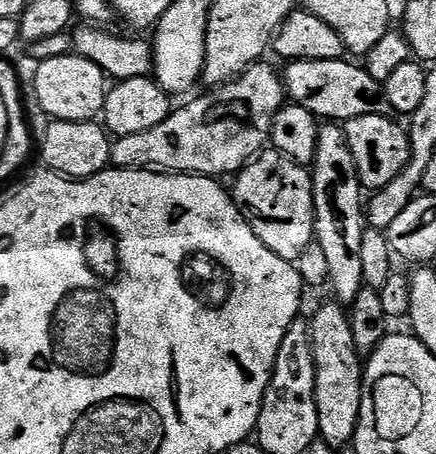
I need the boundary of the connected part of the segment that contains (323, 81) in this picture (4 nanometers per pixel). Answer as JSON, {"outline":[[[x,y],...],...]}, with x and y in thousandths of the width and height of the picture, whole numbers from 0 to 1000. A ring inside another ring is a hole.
{"outline":[[[667,132],[654,143],[651,183],[663,218],[748,269],[791,269],[837,256],[894,256],[881,185],[853,172],[828,139],[780,132]]]}

